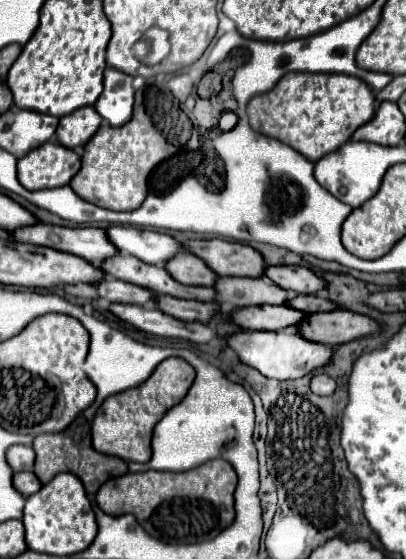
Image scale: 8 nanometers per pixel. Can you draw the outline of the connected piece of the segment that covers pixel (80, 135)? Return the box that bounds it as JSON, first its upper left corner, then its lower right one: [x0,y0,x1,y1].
[56,107,102,149]

